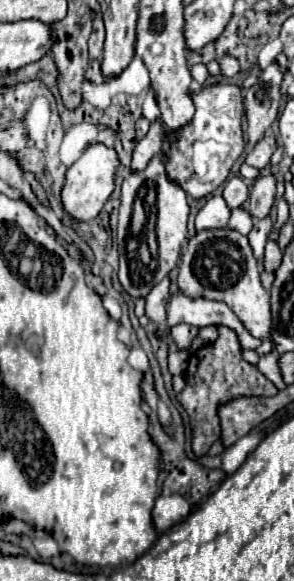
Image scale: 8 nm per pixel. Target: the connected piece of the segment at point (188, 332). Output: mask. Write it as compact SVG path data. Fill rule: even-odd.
M179 324L179 326L171 328L171 334L173 334L175 342L179 344L179 348L189 350L189 344L199 334L199 328L197 326L189 326L189 324Z

